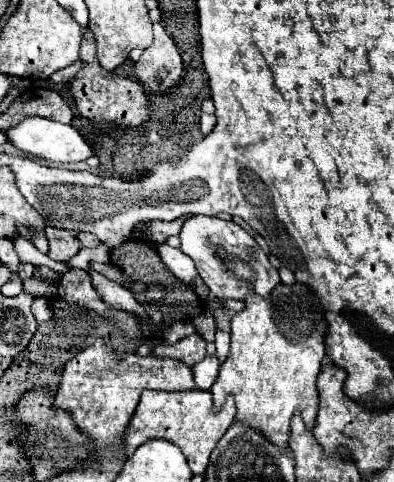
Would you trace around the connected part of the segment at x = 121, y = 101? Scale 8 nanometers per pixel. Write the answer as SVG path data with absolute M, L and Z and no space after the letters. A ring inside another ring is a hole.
M83 29L83 41L80 47L79 59L83 61L83 69L75 75L75 79L71 81L71 89L73 93L77 93L77 109L83 117L87 119L95 119L95 123L113 123L113 125L121 125L121 127L137 127L143 121L147 121L147 97L145 91L139 83L109 73L105 69L101 69L96 55L96 41L90 29Z

